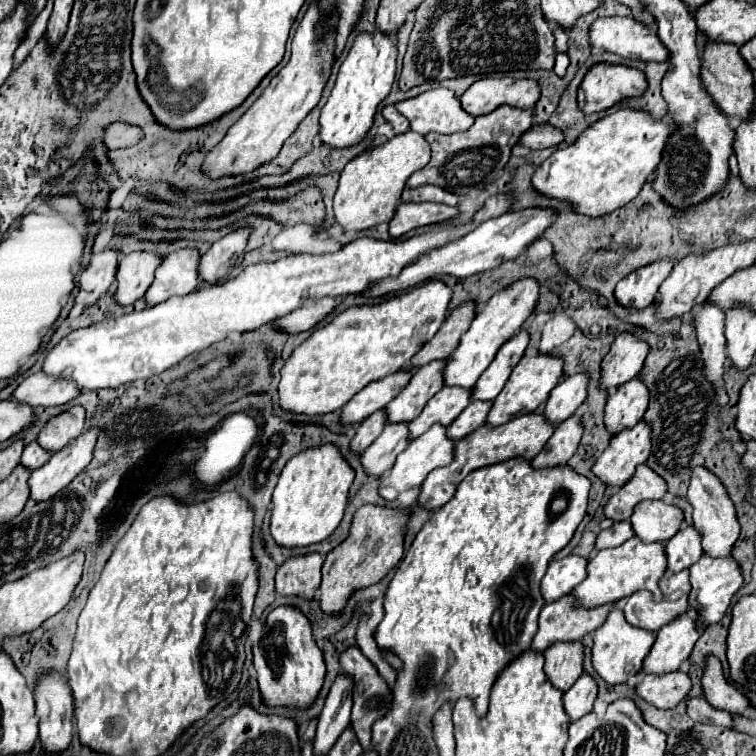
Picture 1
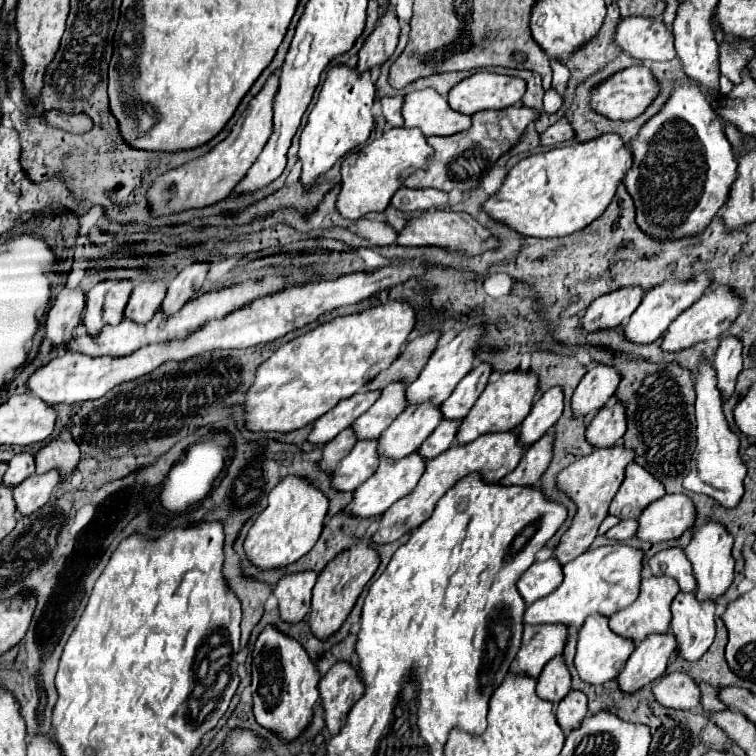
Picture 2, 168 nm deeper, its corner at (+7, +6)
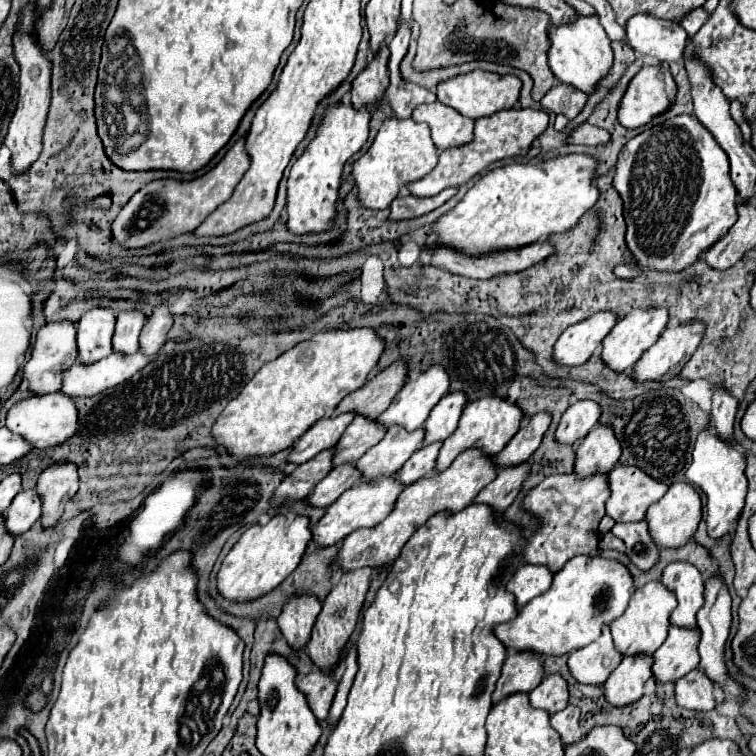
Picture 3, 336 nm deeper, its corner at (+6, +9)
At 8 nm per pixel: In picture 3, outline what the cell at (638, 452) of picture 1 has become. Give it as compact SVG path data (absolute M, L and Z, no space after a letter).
M555 474L545 478L533 490L527 492L521 508L539 520L535 532L527 536L523 550L525 564L547 566L553 574L577 554L597 556L599 554L599 522L605 516L605 502L609 498L607 474L595 474L591 478L577 480L575 474Z

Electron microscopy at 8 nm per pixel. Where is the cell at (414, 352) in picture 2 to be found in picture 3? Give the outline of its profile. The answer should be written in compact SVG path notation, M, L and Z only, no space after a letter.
M389 366L389 370L377 372L361 390L355 390L349 394L349 398L343 398L337 410L333 410L333 416L339 416L343 412L355 412L357 416L365 416L367 420L375 420L377 414L387 410L389 402L397 396L397 390L405 384L405 372L401 366Z

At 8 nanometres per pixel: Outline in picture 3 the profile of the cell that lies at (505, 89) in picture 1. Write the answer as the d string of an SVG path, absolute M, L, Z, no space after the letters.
M473 70L473 72L467 72L467 74L439 82L435 94L437 94L437 100L443 102L445 106L455 108L463 116L477 120L483 116L491 116L499 110L513 108L513 104L519 100L519 90L521 90L521 80L513 74L499 76L499 74L483 72L483 70Z

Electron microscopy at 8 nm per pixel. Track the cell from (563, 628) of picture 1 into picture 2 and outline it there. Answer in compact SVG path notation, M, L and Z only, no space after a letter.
M526 625L522 647L512 661L514 673L526 673L538 677L546 661L562 655L568 639L566 625Z

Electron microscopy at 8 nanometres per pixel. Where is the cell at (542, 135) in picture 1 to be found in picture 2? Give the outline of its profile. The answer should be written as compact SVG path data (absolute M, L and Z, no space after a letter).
M560 119L556 121L554 125L550 125L544 133L540 133L540 143L542 145L556 145L556 143L564 143L568 139L572 139L574 133L572 133L572 127L568 125L568 121Z

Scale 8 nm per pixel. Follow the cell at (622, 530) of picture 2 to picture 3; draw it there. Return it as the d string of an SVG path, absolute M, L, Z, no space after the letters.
M647 522L615 524L611 532L625 542L625 554L641 572L651 570L659 562L659 546L649 536Z

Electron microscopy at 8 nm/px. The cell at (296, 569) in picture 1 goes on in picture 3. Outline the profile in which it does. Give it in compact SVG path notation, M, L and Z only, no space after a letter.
M293 596L285 604L281 616L277 618L277 624L293 650L307 646L319 612L321 604L313 596Z

